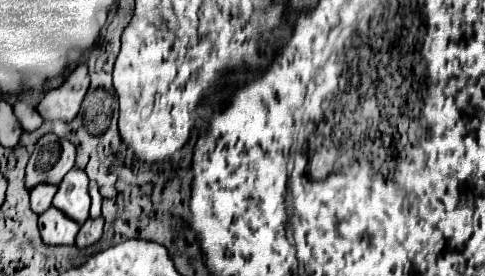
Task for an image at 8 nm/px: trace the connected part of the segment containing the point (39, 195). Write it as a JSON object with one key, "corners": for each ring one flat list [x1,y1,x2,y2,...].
{"corners":[[36,185,30,191,30,205,34,213,44,213,46,209,52,207,52,197,56,193,56,185]]}

